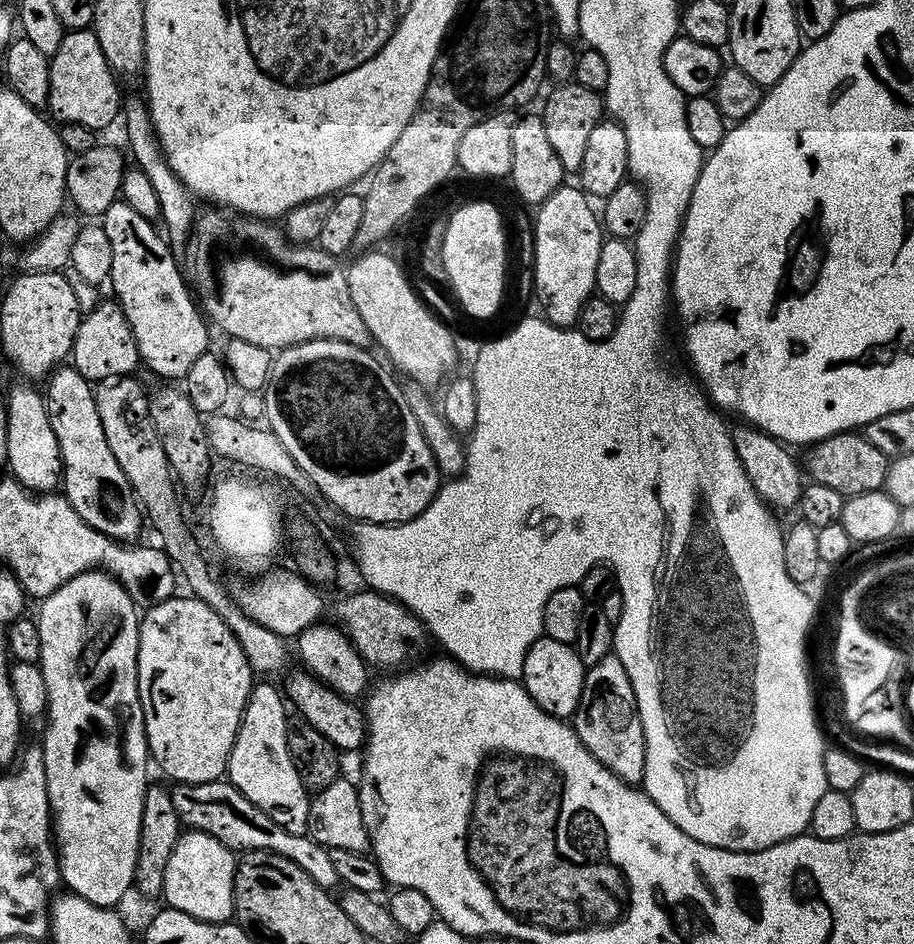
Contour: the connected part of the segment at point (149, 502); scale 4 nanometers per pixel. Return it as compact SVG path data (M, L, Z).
M131 375L111 376L95 381L98 418L102 418L106 442L110 442L110 454L118 458L118 466L122 466L147 523L156 527L156 532L164 543L163 555L167 556L177 569L180 567L188 571L188 580L192 583L191 595L209 604L214 611L228 614L228 611L233 611L234 601L226 588L224 592L222 585L212 581L212 572L200 553L200 544L196 541L195 534L184 525L180 500L176 497L178 488L174 483L172 467L168 465L166 450L162 450L162 438L158 438L158 430L154 426L150 392L136 379L135 375Z

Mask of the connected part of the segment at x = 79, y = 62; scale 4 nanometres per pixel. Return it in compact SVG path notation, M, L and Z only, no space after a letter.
M88 28L65 31L62 46L54 50L49 59L49 98L47 111L57 116L57 121L69 124L78 122L93 130L101 130L107 124L117 123L122 112L121 81L106 62L98 38Z

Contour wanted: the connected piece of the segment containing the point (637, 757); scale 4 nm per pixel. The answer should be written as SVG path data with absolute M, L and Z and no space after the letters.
M615 654L602 658L584 673L582 698L576 708L574 727L582 746L606 766L622 782L639 785L646 766L646 742L640 721L640 711L634 698L634 686L630 686L630 674Z

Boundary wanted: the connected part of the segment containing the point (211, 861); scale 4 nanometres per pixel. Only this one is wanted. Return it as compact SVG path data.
M185 831L176 839L174 854L170 854L170 862L166 862L163 903L167 907L182 910L182 914L190 914L211 924L231 921L234 916L232 895L236 861L233 849L218 842L218 838L205 832Z

